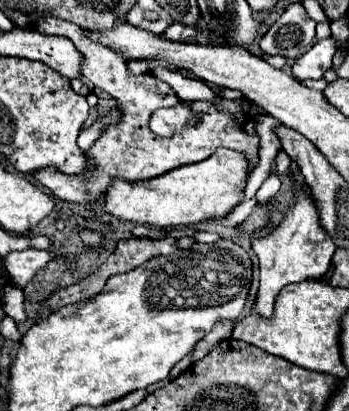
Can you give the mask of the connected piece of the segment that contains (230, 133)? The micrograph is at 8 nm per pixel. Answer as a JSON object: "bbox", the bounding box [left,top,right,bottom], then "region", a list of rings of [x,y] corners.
{"bbox":[35,18,259,204],"region":[[[41,18],[37,22],[37,30],[43,34],[55,34],[55,36],[65,36],[69,38],[75,48],[83,54],[83,66],[81,66],[81,76],[85,76],[91,84],[97,88],[105,90],[109,96],[117,98],[121,110],[123,110],[123,120],[117,126],[107,128],[101,138],[85,152],[87,162],[93,160],[95,170],[87,170],[77,176],[67,176],[55,168],[43,168],[35,174],[35,178],[49,188],[59,200],[67,202],[77,202],[77,204],[93,204],[113,184],[113,180],[121,178],[125,182],[137,182],[137,180],[151,180],[167,170],[181,168],[183,164],[195,164],[205,158],[209,158],[217,148],[231,148],[237,152],[243,152],[249,160],[249,166],[255,168],[259,162],[257,148],[259,148],[259,136],[255,132],[255,118],[253,116],[239,116],[233,118],[225,112],[219,112],[211,102],[205,100],[195,100],[193,112],[197,112],[199,122],[193,128],[187,128],[183,132],[177,132],[171,138],[161,138],[149,130],[149,118],[159,106],[175,106],[177,104],[177,94],[173,88],[155,76],[141,74],[141,76],[131,76],[127,72],[127,62],[113,50],[89,40],[83,34],[83,28],[79,28],[73,22],[65,22],[59,18]]]}

